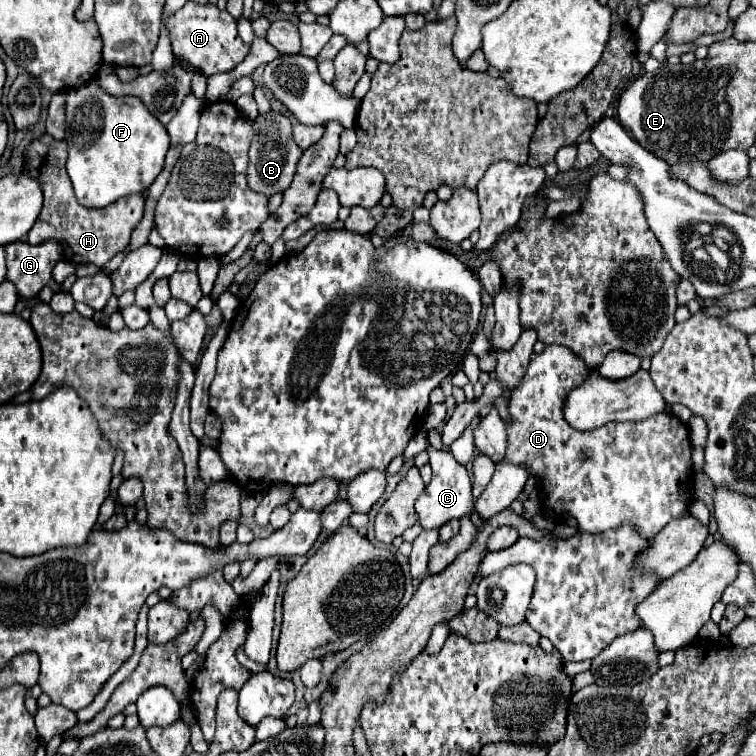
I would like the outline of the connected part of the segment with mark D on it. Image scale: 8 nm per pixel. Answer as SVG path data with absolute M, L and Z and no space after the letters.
M547 345L543 353L533 355L527 375L519 387L509 397L509 411L513 421L507 423L507 461L523 461L529 465L531 475L539 477L543 483L543 507L559 517L575 517L579 529L585 533L603 533L631 521L639 533L645 537L655 537L659 529L673 521L675 517L689 511L689 503L683 501L679 493L679 483L689 483L693 479L691 461L691 441L687 425L681 423L669 411L657 413L657 417L647 417L645 421L625 421L611 423L593 431L577 431L567 421L563 421L563 401L567 393L587 377L583 361L575 357L563 345Z

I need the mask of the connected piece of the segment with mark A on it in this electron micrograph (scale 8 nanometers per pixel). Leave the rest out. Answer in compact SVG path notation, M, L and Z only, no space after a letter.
M187 1L179 11L167 19L167 31L171 39L171 51L175 57L191 63L197 71L205 75L227 73L235 69L249 53L249 47L241 41L237 33L237 19L231 17L225 9L217 9L213 3L193 3Z

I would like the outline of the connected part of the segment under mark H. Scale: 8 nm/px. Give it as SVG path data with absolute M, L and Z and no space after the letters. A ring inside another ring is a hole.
M41 135L41 139L35 139L29 145L29 153L25 159L25 171L33 165L37 165L35 169L39 169L37 173L33 173L33 177L39 179L43 195L45 195L45 203L41 209L41 215L37 219L37 223L33 225L33 229L27 235L27 241L31 245L39 245L51 237L55 237L57 241L61 241L63 247L63 257L75 265L105 265L109 259L113 259L117 253L125 251L125 247L131 241L131 231L139 225L139 221L143 219L143 209L145 209L145 199L143 195L129 195L129 197L121 197L119 201L115 201L113 205L107 205L105 209L87 209L83 205L79 205L79 201L75 199L71 181L67 177L65 171L65 161L67 161L67 143L65 141L55 141L49 135Z

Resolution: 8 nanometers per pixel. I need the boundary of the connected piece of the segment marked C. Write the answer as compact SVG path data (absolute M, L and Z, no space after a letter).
M431 445L426 451L431 457L433 479L415 501L415 513L423 529L439 529L443 523L451 519L461 519L463 515L471 513L471 477L467 469L461 463L457 463L449 451L439 451Z

